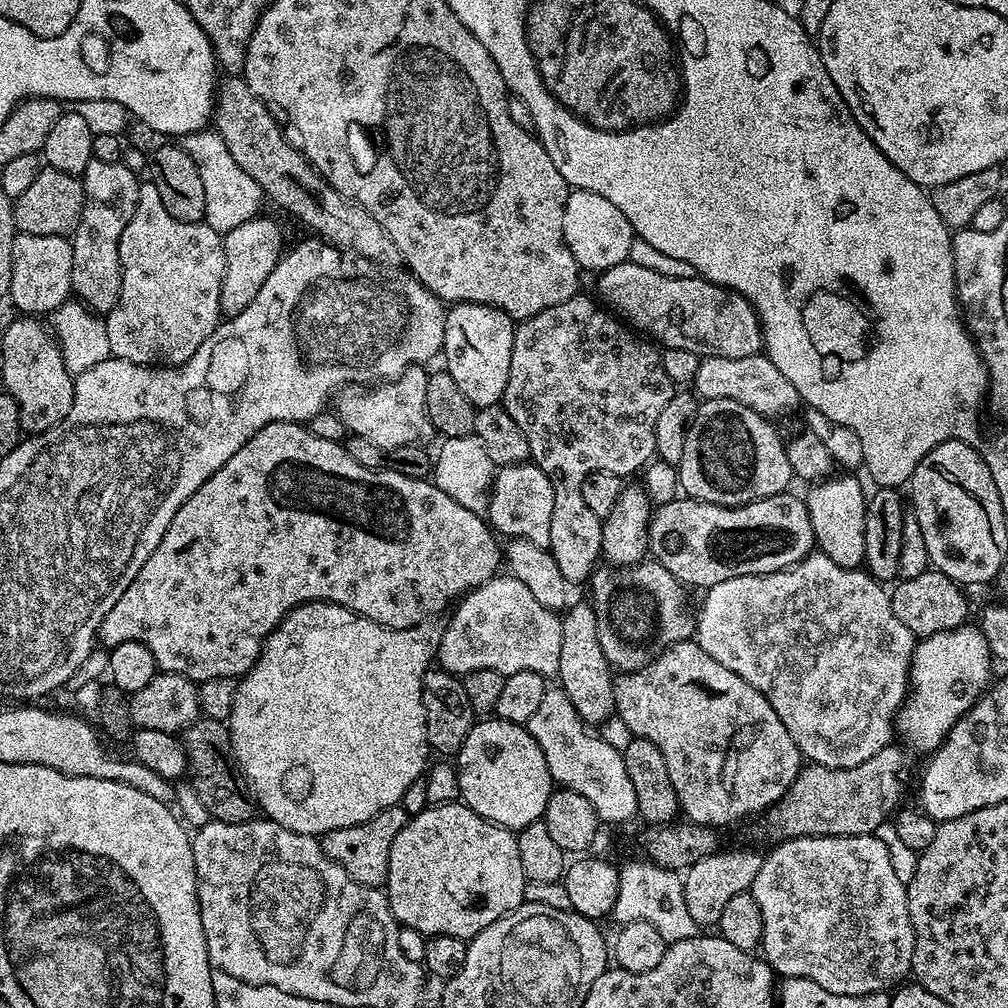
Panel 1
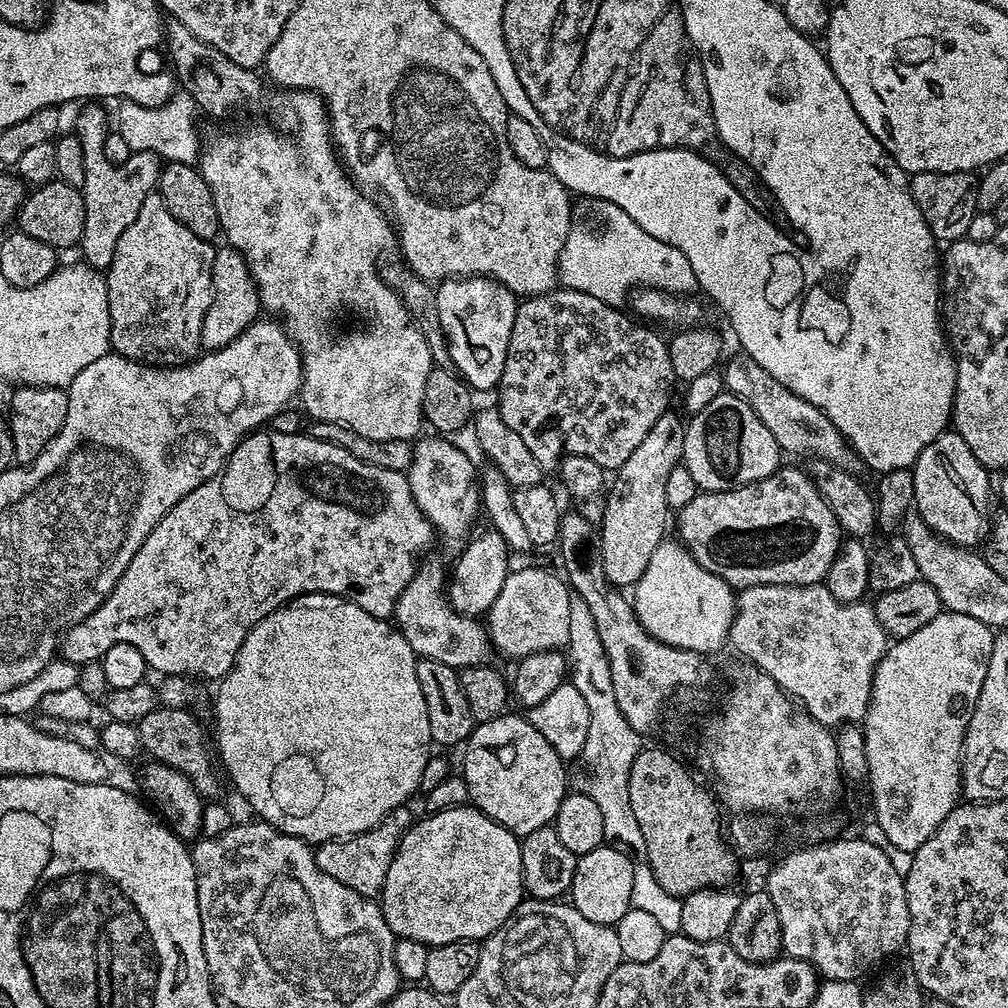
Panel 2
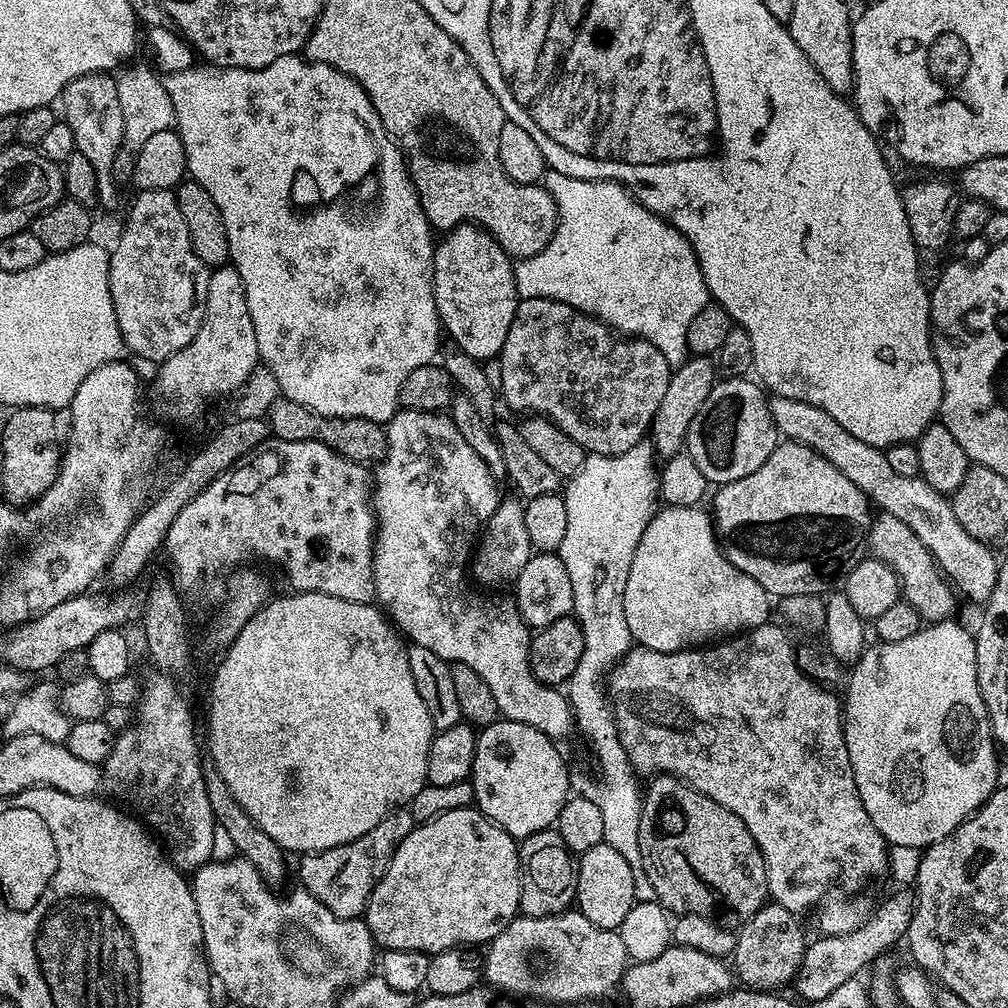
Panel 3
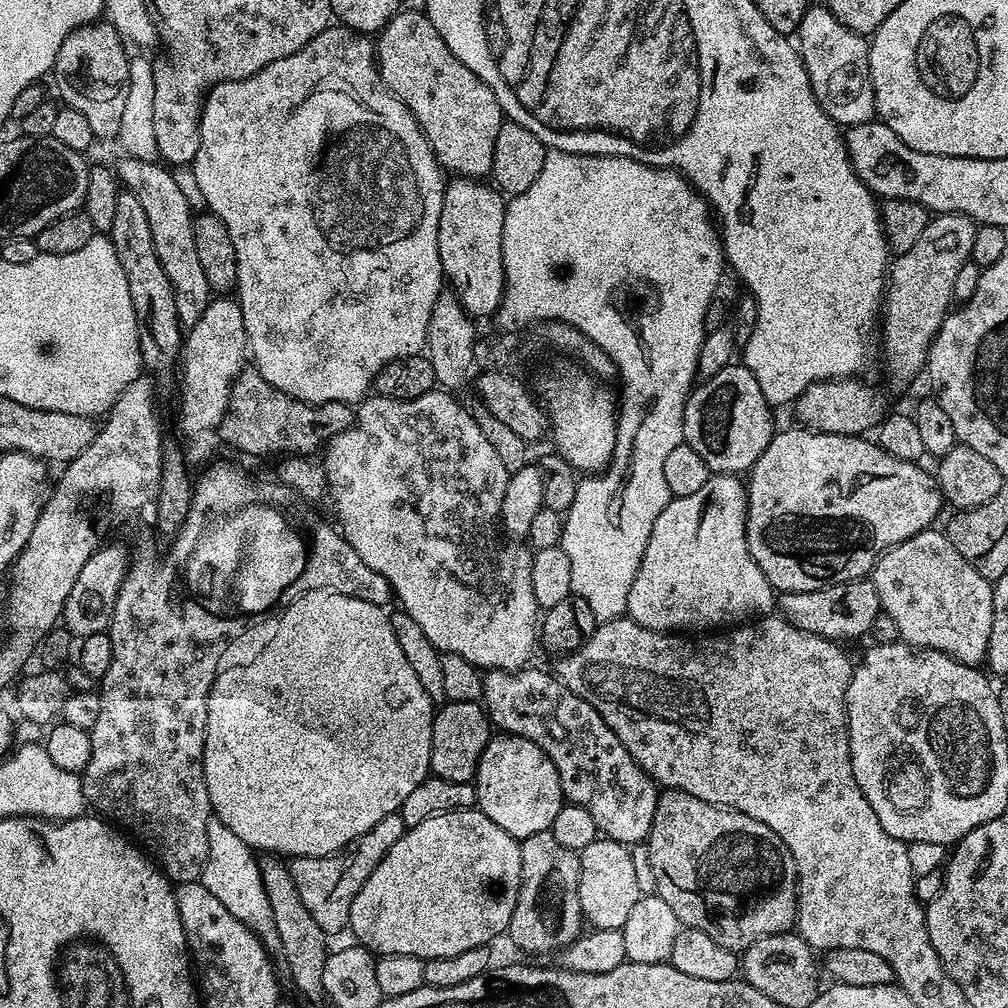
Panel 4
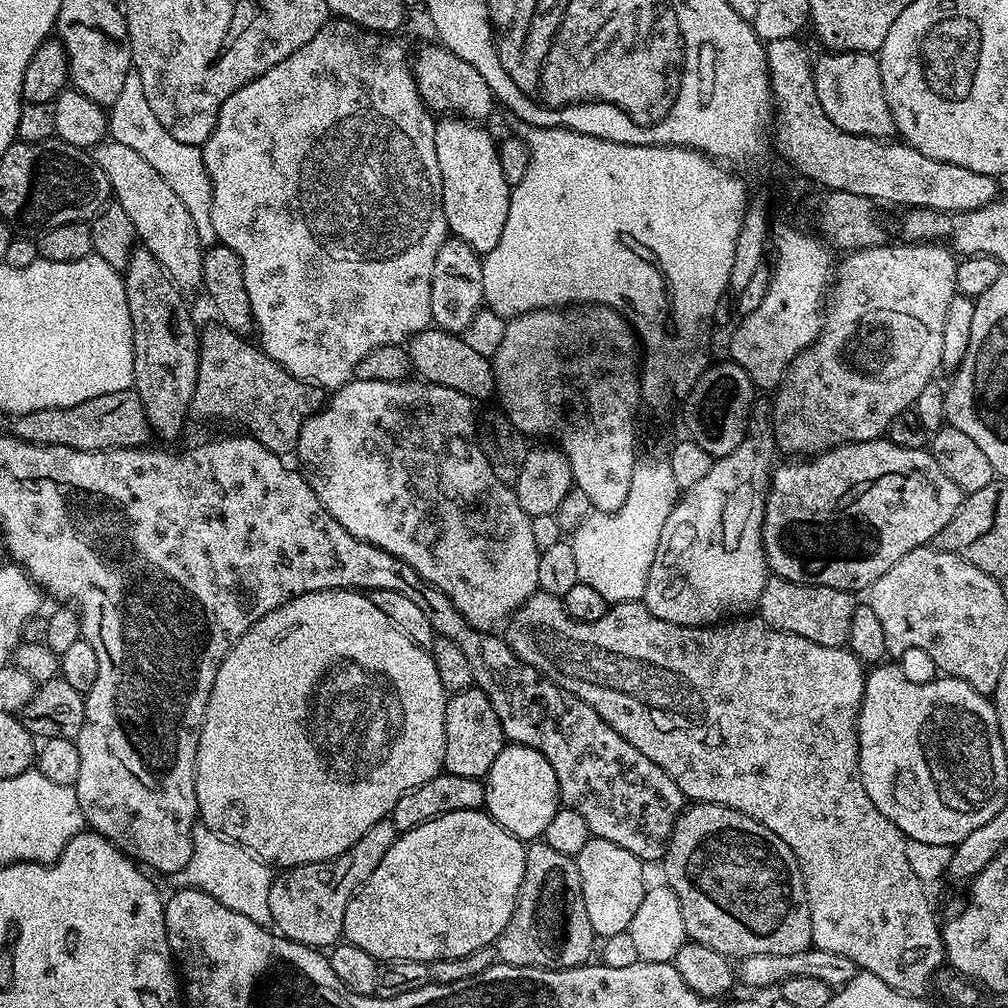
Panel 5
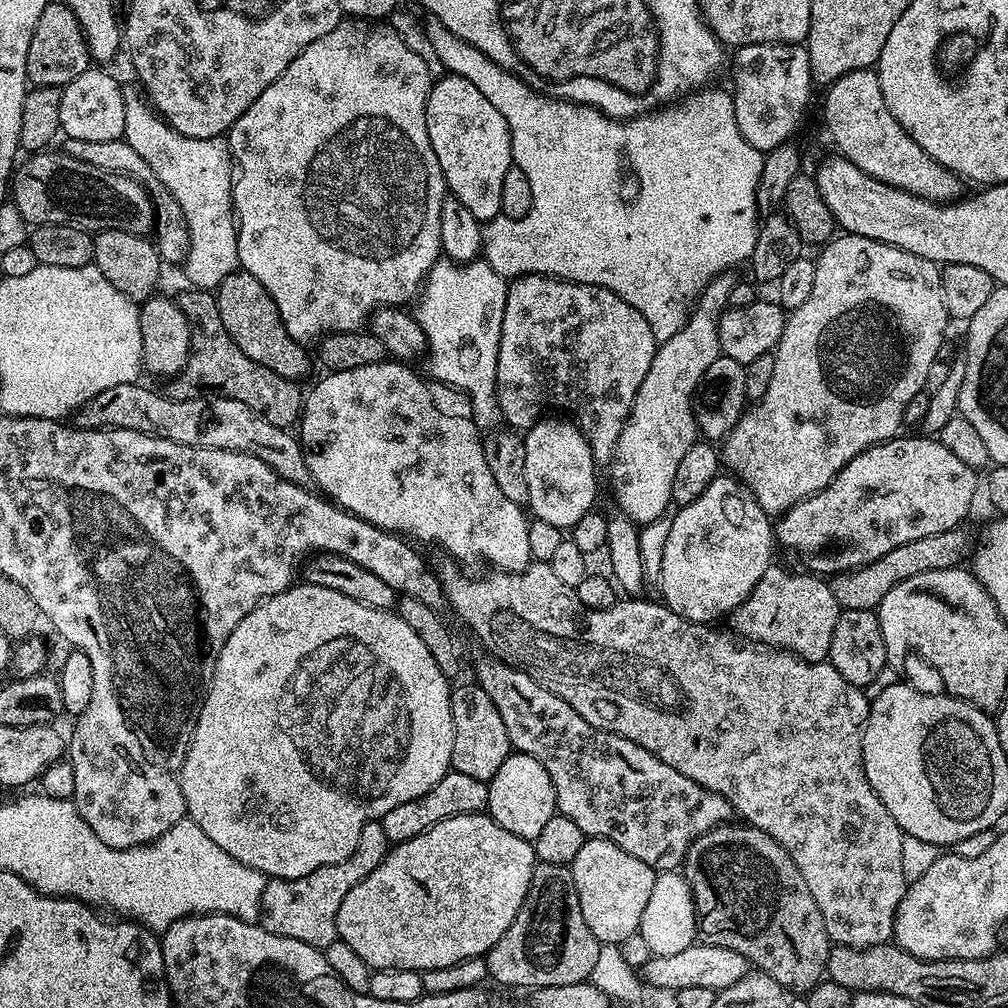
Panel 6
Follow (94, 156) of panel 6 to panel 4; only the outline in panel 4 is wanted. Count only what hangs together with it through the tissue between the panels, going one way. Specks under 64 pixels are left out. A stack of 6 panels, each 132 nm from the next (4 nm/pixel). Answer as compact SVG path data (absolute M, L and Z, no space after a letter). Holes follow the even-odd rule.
M124 156L114 171L123 187L138 197L138 202L146 209L146 218L150 221L150 234L154 234L154 250L166 278L174 286L176 305L180 323L191 326L202 318L210 299L210 289L206 282L206 273L198 262L198 249L194 246L194 210L186 202L186 194L178 190L176 176L163 163L156 160L139 160L133 156Z

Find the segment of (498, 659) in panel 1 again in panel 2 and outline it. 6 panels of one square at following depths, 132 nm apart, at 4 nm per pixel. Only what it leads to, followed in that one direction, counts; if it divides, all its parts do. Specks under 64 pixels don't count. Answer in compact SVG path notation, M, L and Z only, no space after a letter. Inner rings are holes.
M520 568L509 571L498 598L486 613L488 638L493 649L504 656L519 658L542 650L560 650L570 638L570 602L573 593L565 577L544 568Z

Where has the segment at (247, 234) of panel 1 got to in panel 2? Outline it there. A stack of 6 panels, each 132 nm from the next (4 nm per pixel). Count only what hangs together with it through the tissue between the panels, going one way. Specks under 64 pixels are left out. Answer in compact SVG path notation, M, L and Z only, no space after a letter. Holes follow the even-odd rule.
M231 246L223 247L217 247L214 254L212 301L210 302L210 310L206 310L206 318L202 322L200 343L208 350L221 348L234 342L234 338L238 338L238 334L242 334L242 330L246 330L252 325L262 312L256 283L242 258L242 254Z

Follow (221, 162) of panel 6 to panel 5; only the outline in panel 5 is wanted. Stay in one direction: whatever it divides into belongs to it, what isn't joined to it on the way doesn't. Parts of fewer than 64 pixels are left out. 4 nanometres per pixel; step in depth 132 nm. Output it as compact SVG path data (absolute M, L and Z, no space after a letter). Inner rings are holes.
M135 70L126 78L122 94L118 94L118 102L110 106L108 136L130 146L130 150L135 150L137 154L142 154L142 158L146 158L146 162L150 162L150 166L154 166L154 170L162 174L162 179L170 185L170 190L174 190L186 210L190 210L190 218L194 218L194 230L198 230L200 243L205 246L215 245L217 239L214 234L214 218L210 218L212 183L204 165L203 151L195 144L178 142L178 138L169 134L166 126L162 126L162 122L154 118L148 94L142 90L142 78L138 78Z

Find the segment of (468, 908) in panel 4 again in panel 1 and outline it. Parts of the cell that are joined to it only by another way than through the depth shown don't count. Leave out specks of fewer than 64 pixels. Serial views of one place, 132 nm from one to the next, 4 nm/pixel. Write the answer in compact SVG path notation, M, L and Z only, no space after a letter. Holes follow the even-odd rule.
M463 802L437 804L411 817L390 846L390 866L386 881L388 905L397 924L418 930L424 937L453 936L468 940L486 926L498 922L524 901L524 871L518 858L518 842L509 829L492 824Z

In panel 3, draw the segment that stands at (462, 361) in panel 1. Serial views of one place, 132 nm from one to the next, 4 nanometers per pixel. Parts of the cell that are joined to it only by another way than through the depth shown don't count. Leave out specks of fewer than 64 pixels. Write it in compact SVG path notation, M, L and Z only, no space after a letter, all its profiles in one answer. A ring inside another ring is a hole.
M460 224L457 228L452 228L450 231L443 233L444 240L435 245L436 253L434 254L434 302L436 309L440 315L440 322L445 333L452 335L451 343L463 350L466 354L470 354L470 358L481 362L495 361L499 357L502 346L506 342L506 334L510 334L510 322L514 322L514 310L518 303L516 295L516 270L514 267L513 257L502 250L502 246L487 230L481 228L479 224Z

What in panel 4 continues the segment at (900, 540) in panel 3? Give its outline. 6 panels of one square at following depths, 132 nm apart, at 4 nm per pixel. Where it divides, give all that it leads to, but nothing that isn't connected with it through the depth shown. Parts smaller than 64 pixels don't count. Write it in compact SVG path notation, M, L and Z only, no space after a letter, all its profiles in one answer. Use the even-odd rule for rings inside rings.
M935 527L928 528L882 553L870 573L871 582L878 590L882 611L897 623L903 643L914 648L932 648L963 664L983 665L988 658L990 626L994 622L993 581L982 578L982 574L954 550L947 535L936 531Z

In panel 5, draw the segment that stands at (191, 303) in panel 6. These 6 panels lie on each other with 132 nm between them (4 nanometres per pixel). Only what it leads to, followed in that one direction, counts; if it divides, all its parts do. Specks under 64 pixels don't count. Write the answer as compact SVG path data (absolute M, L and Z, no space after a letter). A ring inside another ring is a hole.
M219 322L203 325L199 333L200 361L198 362L198 378L194 386L194 398L190 409L191 415L200 420L233 420L236 424L245 424L247 431L262 446L279 454L295 453L298 434L302 426L326 403L325 389L316 384L307 384L305 380L294 378L274 358L270 358L255 343L247 344L245 337L232 332Z

